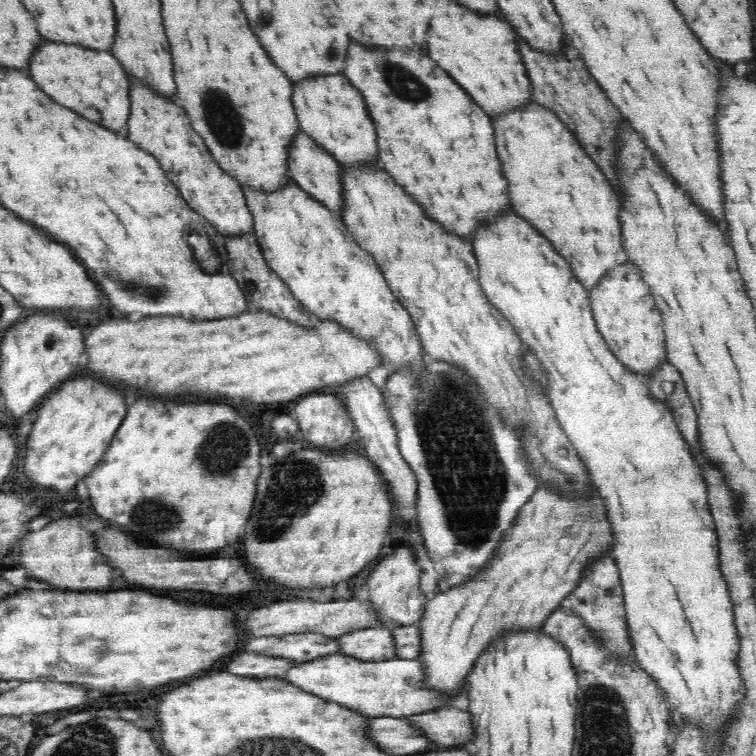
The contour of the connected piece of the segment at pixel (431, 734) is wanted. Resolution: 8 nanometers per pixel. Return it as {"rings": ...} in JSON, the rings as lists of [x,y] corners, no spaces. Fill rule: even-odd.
{"rings":[[[443,706],[408,716],[406,720],[434,746],[461,748],[462,745],[470,743],[469,713],[456,707]]]}

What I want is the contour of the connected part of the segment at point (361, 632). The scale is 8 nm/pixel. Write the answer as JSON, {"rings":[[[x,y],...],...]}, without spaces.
{"rings":[[[379,625],[348,631],[335,641],[340,654],[362,662],[384,662],[395,658],[391,631]]]}

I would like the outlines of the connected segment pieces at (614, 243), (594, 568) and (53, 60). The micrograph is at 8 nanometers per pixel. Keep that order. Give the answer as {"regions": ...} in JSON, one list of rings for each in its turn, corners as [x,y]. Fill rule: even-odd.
{"regions":[[[[538,104],[532,110],[520,110],[520,114],[508,114],[496,122],[498,152],[504,162],[504,172],[510,180],[514,212],[524,218],[530,228],[552,242],[554,250],[570,265],[573,276],[587,291],[594,290],[612,270],[622,268],[628,262],[624,250],[624,234],[620,224],[620,202],[612,194],[604,176],[596,170],[596,164],[584,154],[576,138],[564,130],[556,116],[548,114]]],[[[600,552],[594,560],[590,560],[577,580],[576,586],[570,594],[564,598],[564,603],[569,605],[569,610],[577,616],[578,621],[584,625],[589,636],[597,642],[601,652],[612,659],[612,663],[618,662],[618,668],[631,666],[634,668],[636,661],[634,643],[630,637],[630,626],[624,610],[624,594],[620,586],[620,576],[614,558],[610,552]]],[[[44,44],[44,50],[32,60],[32,80],[56,104],[70,108],[88,122],[100,124],[112,132],[126,128],[131,114],[131,79],[116,58],[108,54],[92,54],[90,50],[76,50],[76,46]]]]}

